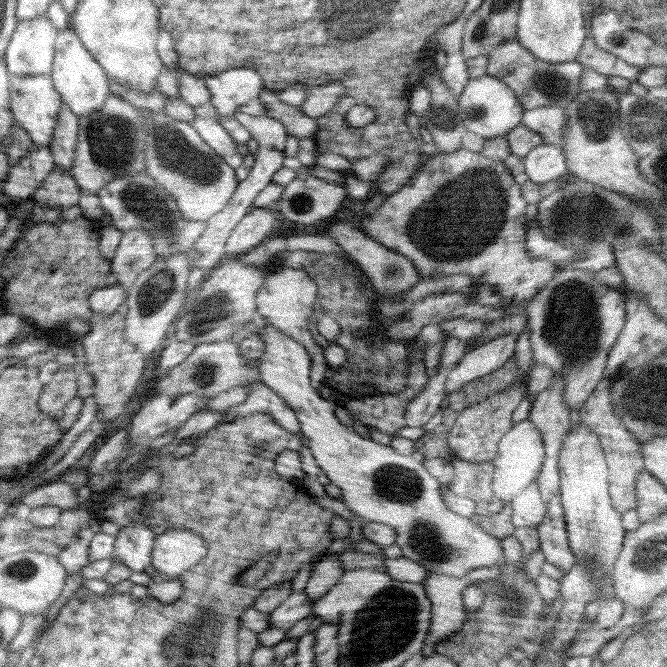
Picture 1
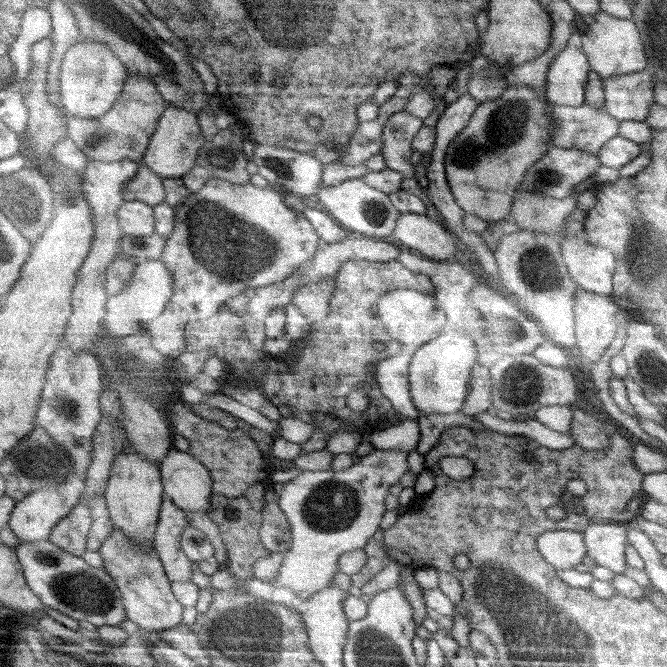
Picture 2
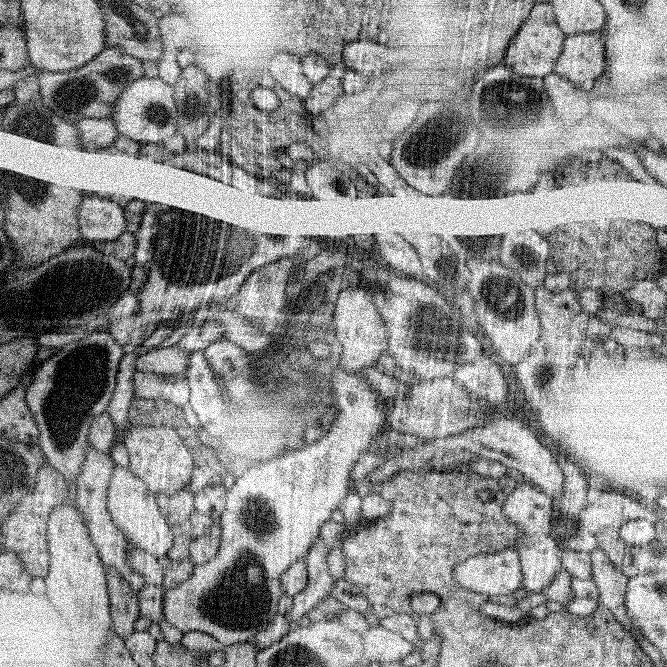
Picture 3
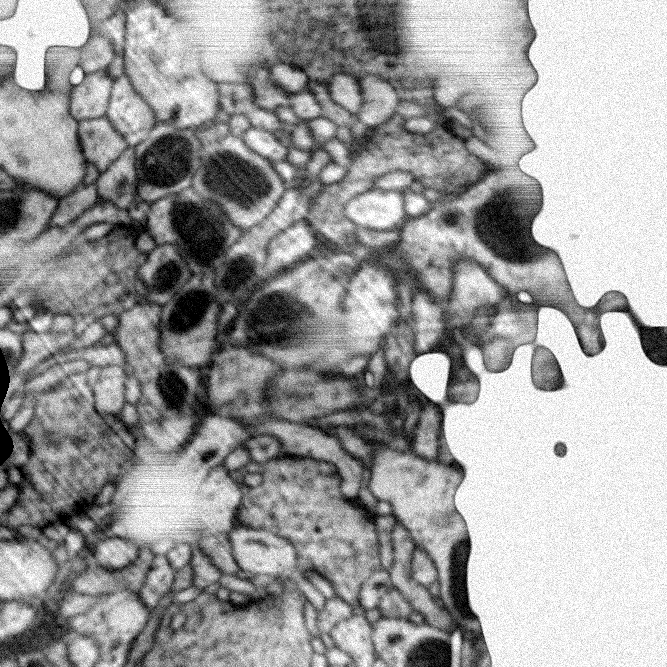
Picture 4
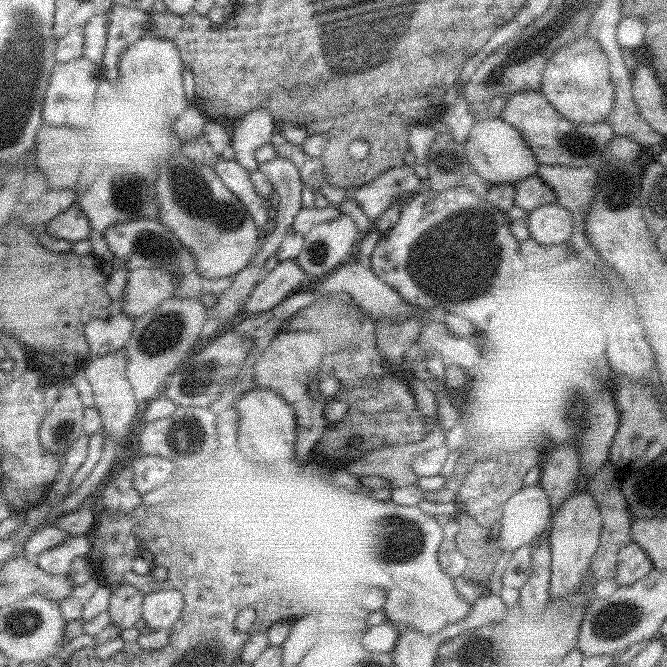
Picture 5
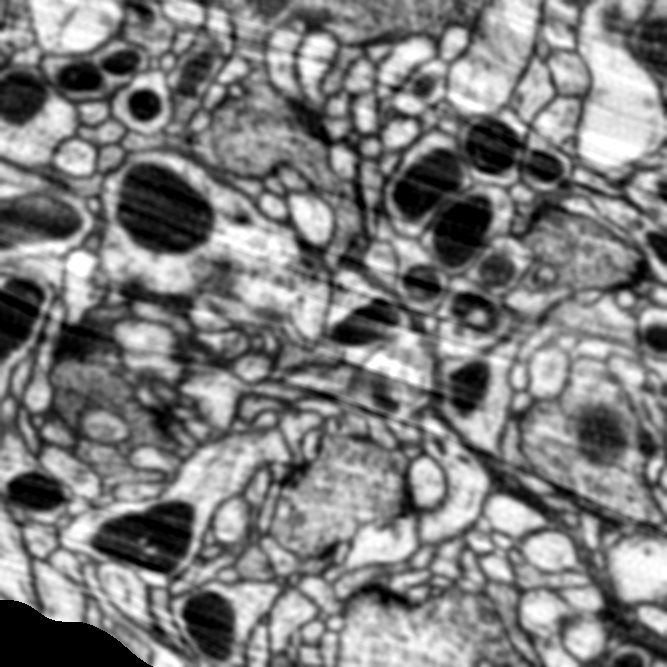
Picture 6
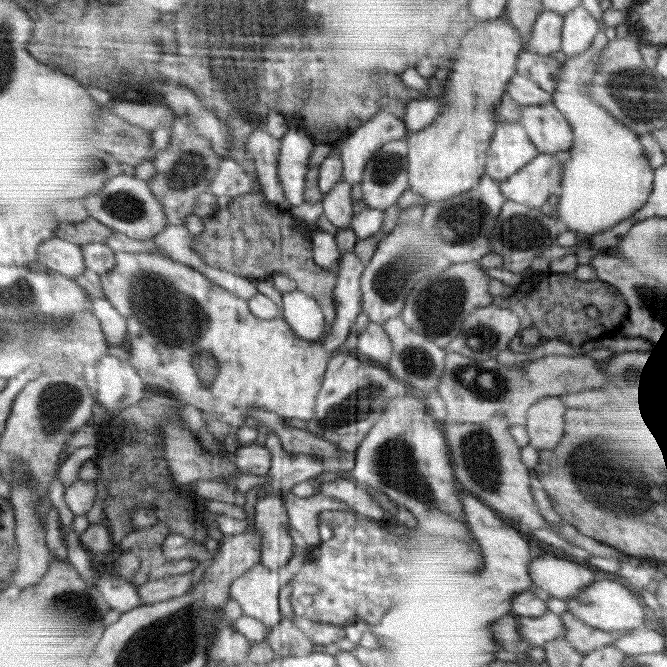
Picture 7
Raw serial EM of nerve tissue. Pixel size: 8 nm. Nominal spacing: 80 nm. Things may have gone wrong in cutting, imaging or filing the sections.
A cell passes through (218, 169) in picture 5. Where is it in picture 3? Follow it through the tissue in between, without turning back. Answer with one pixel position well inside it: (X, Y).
(401, 117)

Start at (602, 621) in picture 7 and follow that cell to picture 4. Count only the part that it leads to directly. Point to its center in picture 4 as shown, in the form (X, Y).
(116, 554)

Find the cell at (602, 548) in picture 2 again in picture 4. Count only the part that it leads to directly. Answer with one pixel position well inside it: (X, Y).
(217, 503)

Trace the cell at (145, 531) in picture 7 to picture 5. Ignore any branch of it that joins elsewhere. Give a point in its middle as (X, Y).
(479, 545)

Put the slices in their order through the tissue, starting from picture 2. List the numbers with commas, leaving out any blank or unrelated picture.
2, 5, 1, 3, 4, 6, 7

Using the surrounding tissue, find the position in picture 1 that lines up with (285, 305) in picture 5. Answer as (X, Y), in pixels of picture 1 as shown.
(268, 244)

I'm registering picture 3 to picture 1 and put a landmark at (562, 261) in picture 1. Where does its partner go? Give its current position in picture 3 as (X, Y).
(97, 327)

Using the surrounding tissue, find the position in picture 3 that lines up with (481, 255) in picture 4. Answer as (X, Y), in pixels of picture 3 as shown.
(248, 271)

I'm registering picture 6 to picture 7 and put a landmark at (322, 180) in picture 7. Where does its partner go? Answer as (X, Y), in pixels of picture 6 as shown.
(344, 76)

